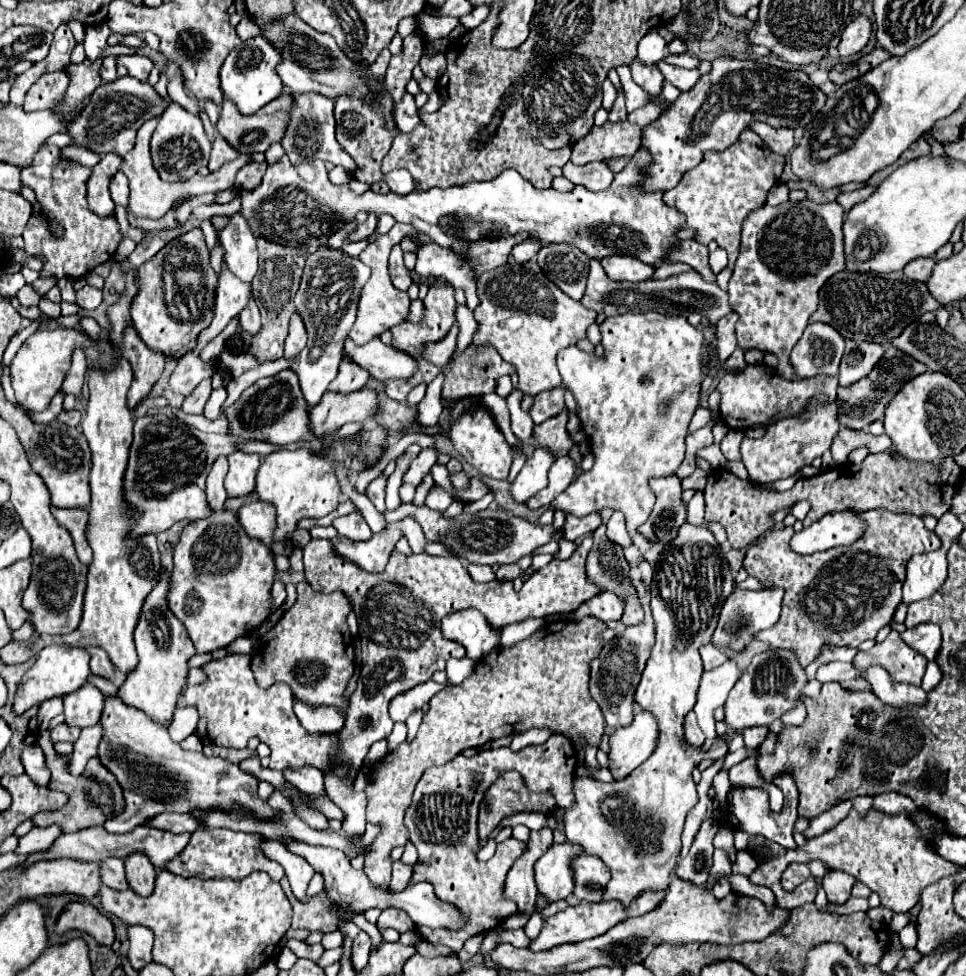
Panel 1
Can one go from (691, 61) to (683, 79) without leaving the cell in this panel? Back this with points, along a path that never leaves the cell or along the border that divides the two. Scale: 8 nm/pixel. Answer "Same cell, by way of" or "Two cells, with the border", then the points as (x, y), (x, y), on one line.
Two cells, with the border (663, 60), (667, 64), (673, 66), (678, 66), (686, 69), (697, 69)

